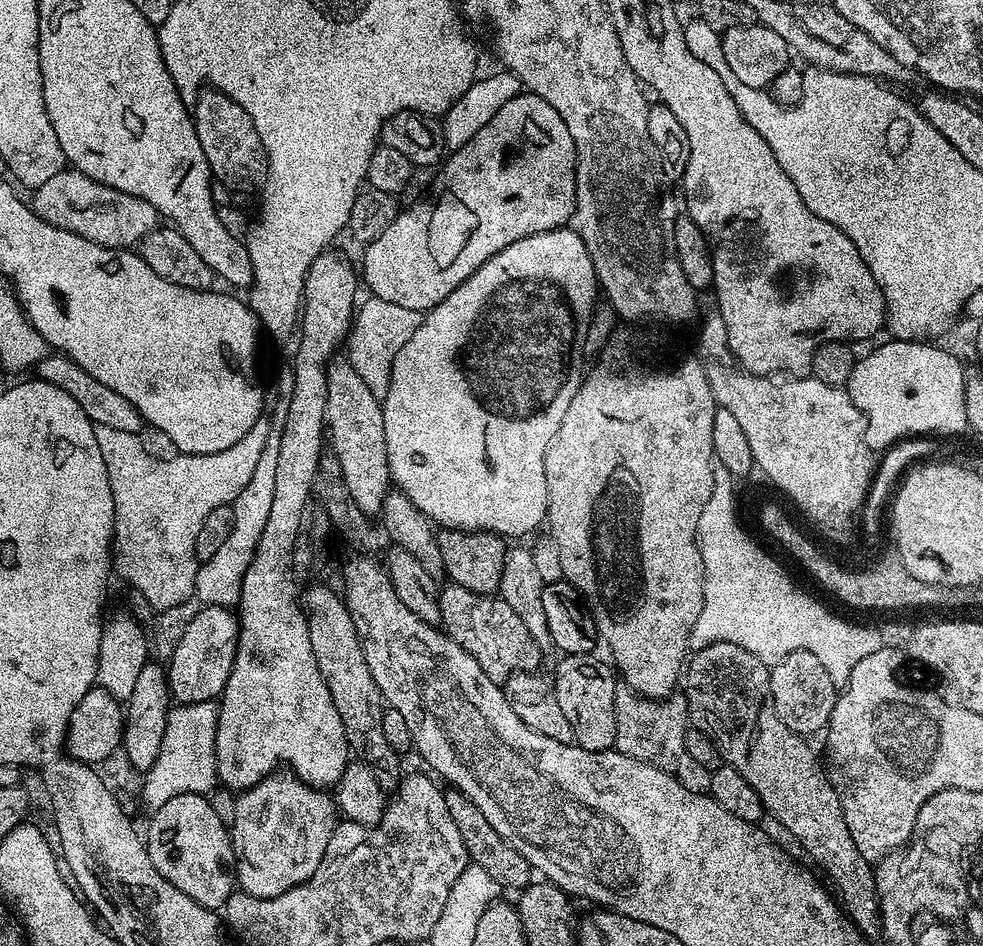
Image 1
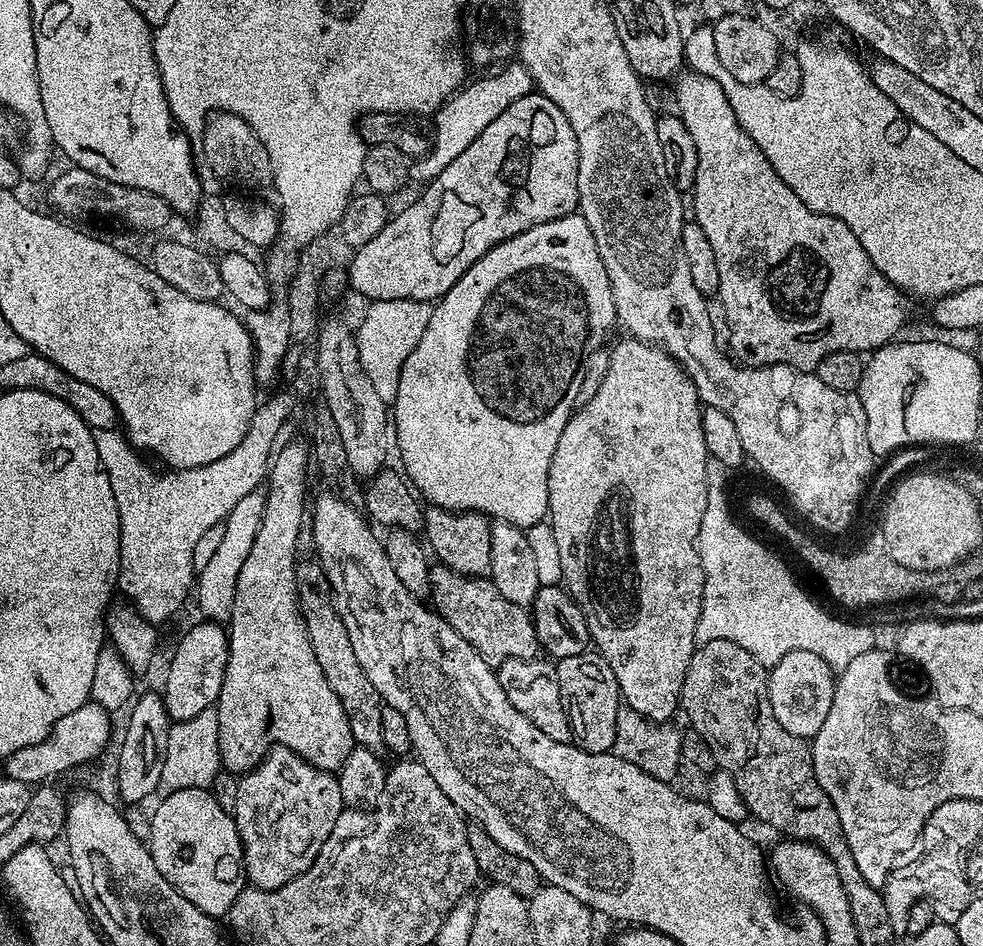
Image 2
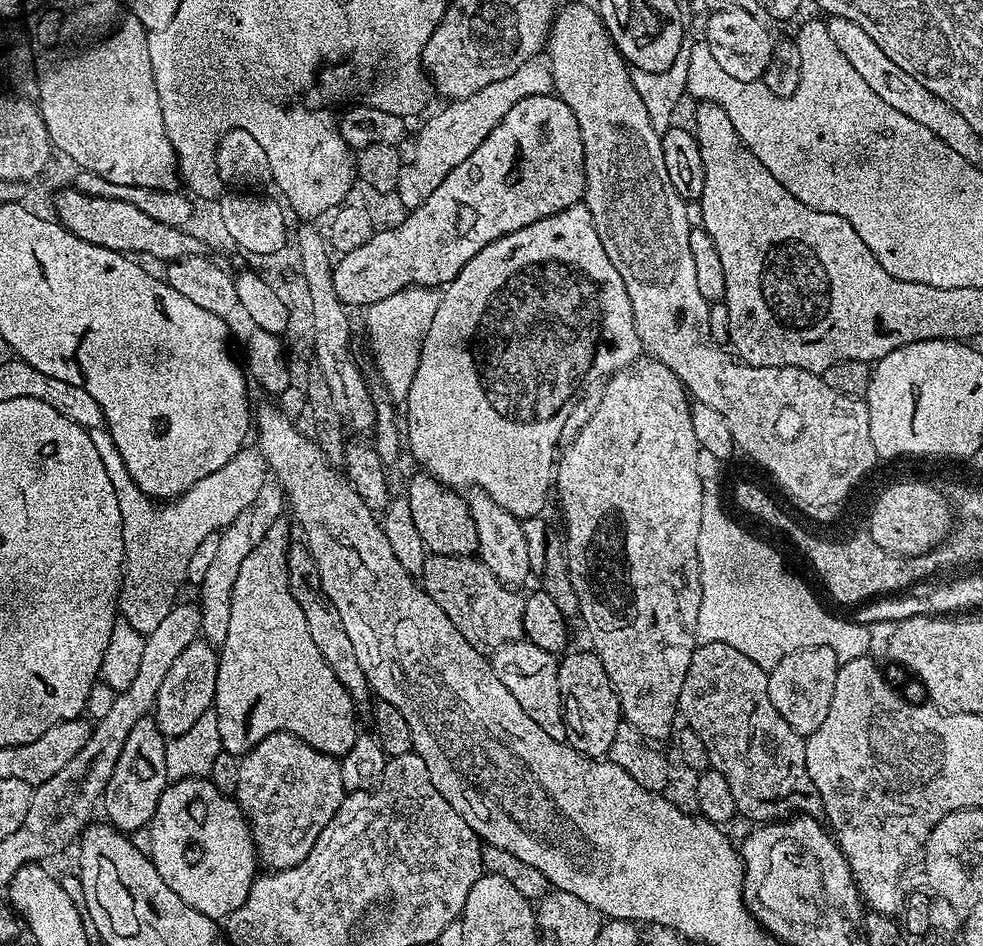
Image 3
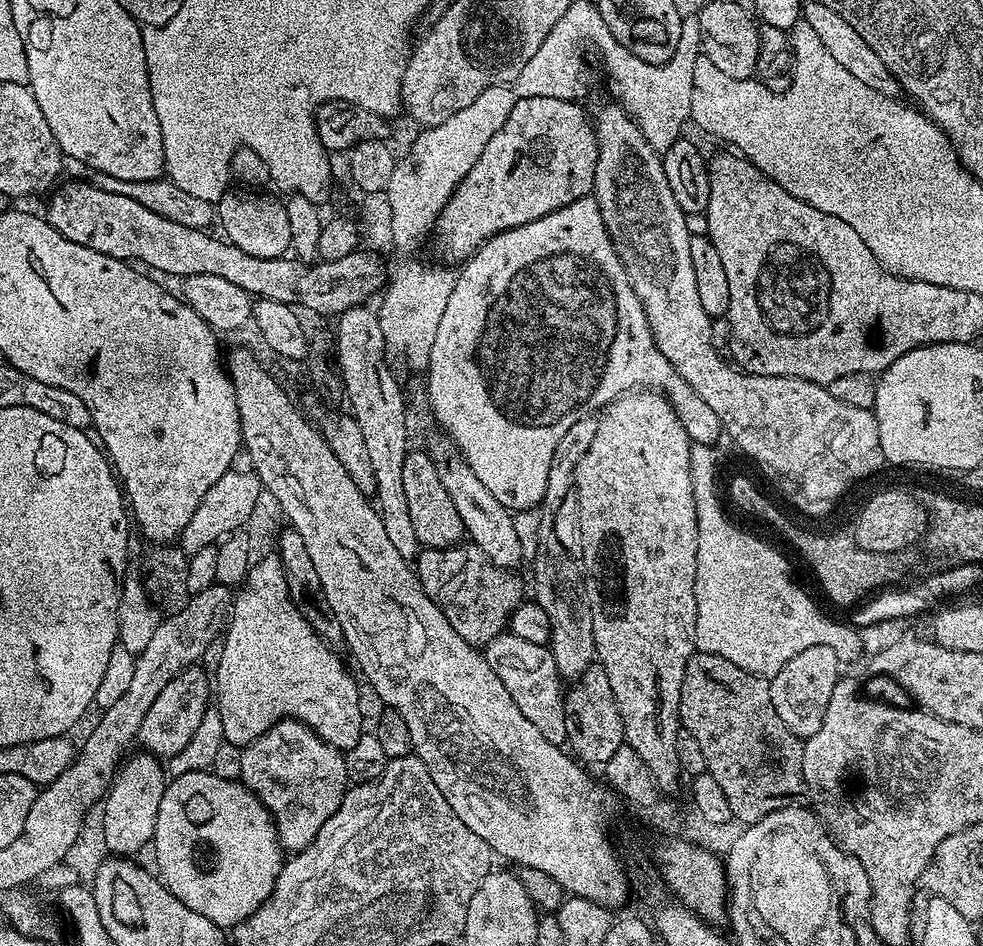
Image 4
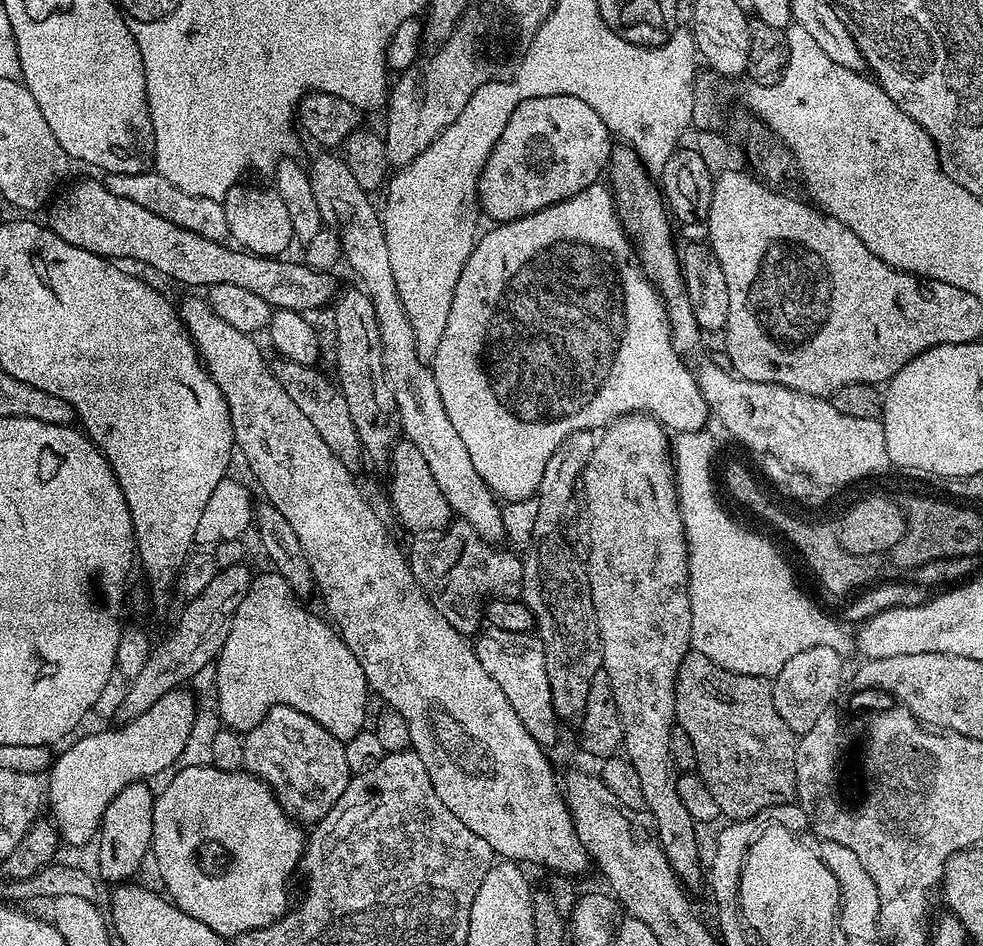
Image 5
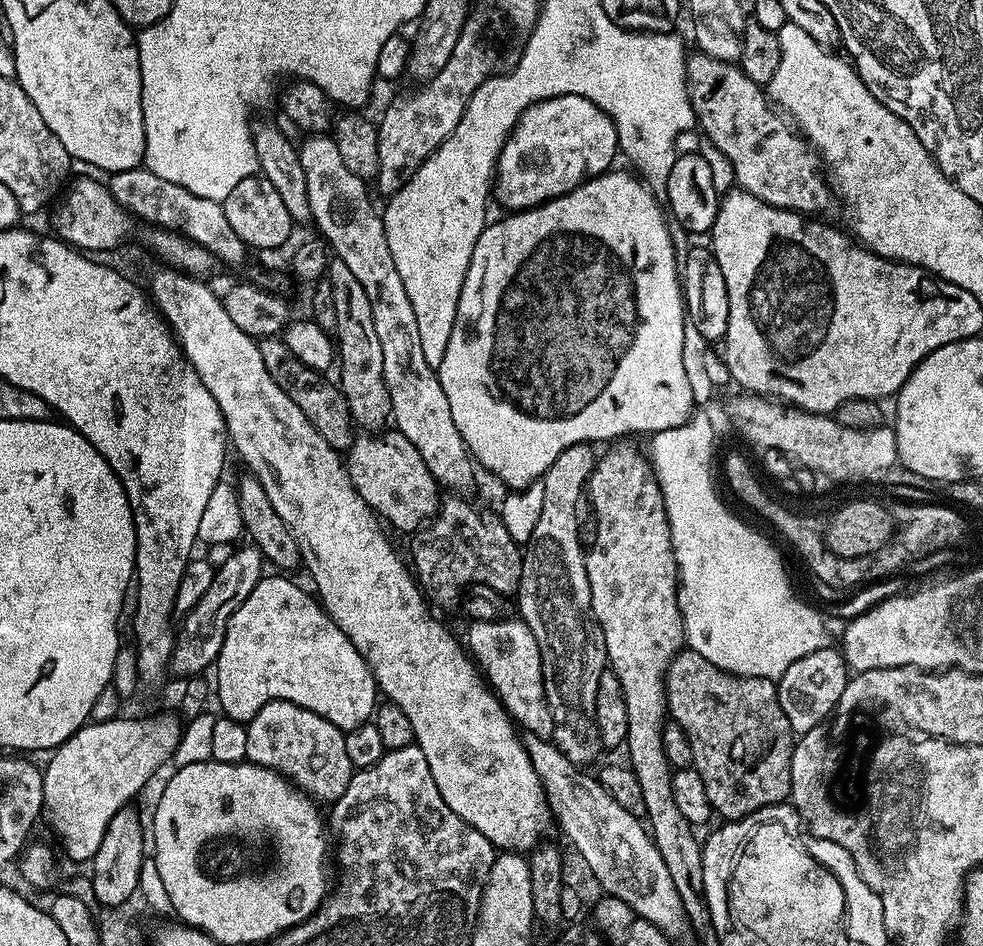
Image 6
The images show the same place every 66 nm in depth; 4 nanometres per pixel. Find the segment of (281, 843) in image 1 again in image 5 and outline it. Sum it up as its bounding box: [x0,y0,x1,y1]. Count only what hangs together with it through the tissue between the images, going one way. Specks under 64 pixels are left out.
[244,704,353,826]

